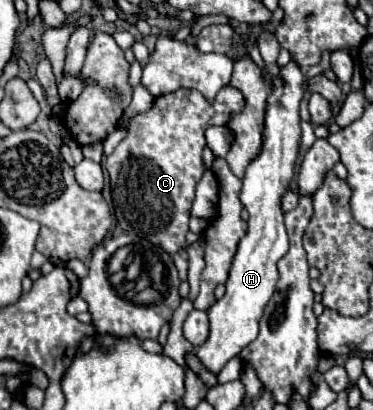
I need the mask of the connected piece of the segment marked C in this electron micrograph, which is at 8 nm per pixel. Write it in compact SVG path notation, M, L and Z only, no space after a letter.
M232 85L222 87L214 101L206 101L206 97L202 97L202 93L198 93L196 89L182 87L182 89L176 89L174 93L156 97L148 113L136 115L128 123L128 137L120 141L114 153L108 155L106 159L106 169L108 169L110 185L112 185L114 213L120 227L128 235L144 237L150 243L162 247L170 255L186 247L184 235L188 233L194 191L204 171L208 171L208 167L202 161L202 149L206 147L204 133L210 125L226 125L234 113L242 111L242 105L246 105L242 93L238 93L238 89L234 89Z

